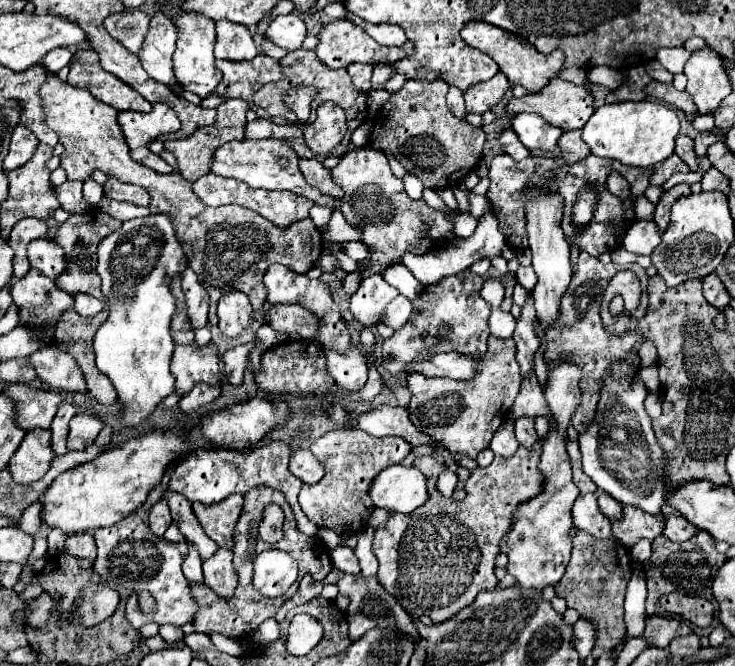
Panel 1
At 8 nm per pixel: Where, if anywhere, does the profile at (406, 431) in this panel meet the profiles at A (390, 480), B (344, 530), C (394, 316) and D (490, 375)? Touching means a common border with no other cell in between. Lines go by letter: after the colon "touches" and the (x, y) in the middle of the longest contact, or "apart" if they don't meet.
A: apart
B: touches (384, 436)
C: apart
D: touches (420, 429)

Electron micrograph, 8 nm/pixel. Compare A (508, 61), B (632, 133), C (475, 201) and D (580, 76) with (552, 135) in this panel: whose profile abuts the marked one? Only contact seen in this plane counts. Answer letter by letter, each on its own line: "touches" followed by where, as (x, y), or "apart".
A: apart
B: apart
C: apart
D: apart

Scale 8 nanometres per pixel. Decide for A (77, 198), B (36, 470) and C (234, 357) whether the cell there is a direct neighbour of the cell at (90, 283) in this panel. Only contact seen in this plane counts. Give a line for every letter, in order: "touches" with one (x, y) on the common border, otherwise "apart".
A: touches (83, 213)
B: apart
C: apart

